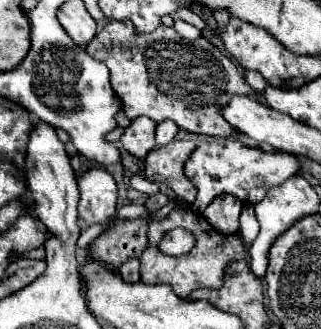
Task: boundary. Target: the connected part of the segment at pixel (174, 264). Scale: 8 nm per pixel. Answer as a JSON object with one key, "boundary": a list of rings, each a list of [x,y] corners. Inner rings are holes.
{"boundary":[[[186,211],[186,213],[170,213],[166,219],[162,221],[152,221],[148,225],[148,247],[142,251],[140,261],[142,261],[142,281],[144,283],[168,283],[172,285],[174,293],[182,299],[186,299],[194,287],[208,287],[208,289],[218,289],[222,287],[222,273],[224,273],[224,265],[228,265],[230,261],[238,261],[246,257],[246,249],[244,243],[240,239],[238,233],[234,235],[224,235],[220,231],[216,231],[202,213],[194,213],[194,211]],[[174,227],[184,227],[186,231],[190,231],[196,239],[196,245],[192,247],[190,253],[182,255],[182,257],[168,257],[158,249],[160,239],[164,237],[166,231],[174,229]]]}

